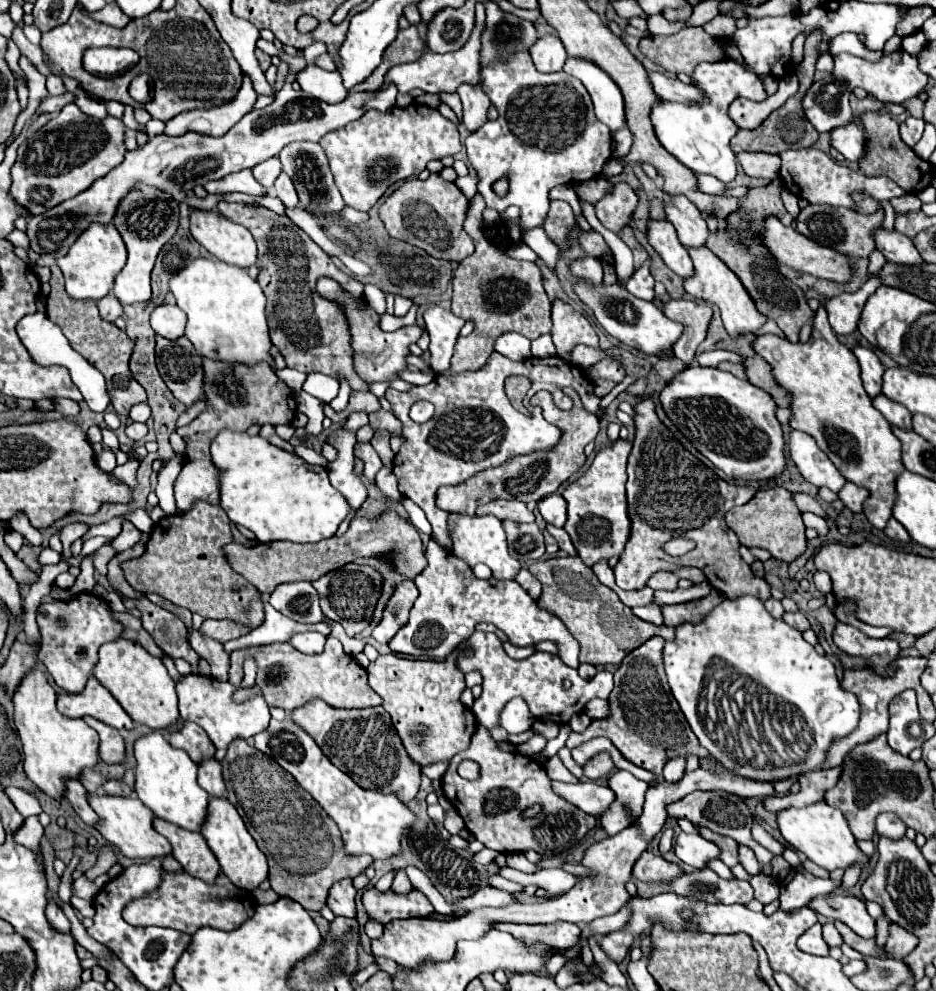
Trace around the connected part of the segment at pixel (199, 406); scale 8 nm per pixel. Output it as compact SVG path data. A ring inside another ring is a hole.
M205 400L195 402L195 404L193 404L191 408L187 408L187 412L185 412L185 414L183 414L183 416L177 420L177 424L179 424L179 426L187 426L187 424L189 424L193 418L197 418L197 416L199 416L199 414L205 410L205 406L207 406L207 404L205 404Z

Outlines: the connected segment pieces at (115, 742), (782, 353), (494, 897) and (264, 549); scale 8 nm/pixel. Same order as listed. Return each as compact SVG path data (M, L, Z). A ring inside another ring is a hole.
M83 718L93 730L99 732L99 738L101 738L101 744L99 744L99 756L105 764L123 764L125 762L125 742L119 734L119 730L99 722L97 718Z
M821 304L819 310L815 312L813 332L811 332L811 338L807 344L791 344L775 334L763 334L757 338L753 348L771 364L777 382L793 394L793 418L789 422L791 428L811 434L817 440L819 448L823 452L827 452L829 460L849 482L869 490L869 498L863 502L863 514L875 528L883 530L887 526L889 518L893 516L893 506L897 500L895 482L897 482L899 474L903 474L903 470L905 470L905 466L901 462L901 442L895 438L891 424L885 422L885 418L879 414L879 410L873 408L871 398L867 396L867 392L863 390L863 384L861 384L861 376L859 376L861 370L857 364L857 358L845 344L841 344L837 340L833 328L829 326L825 306Z
M481 888L479 892L475 892L471 898L465 898L459 906L465 910L475 910L475 908L483 908L483 906L507 906L513 902L513 896L505 890L497 890L497 888Z
M387 512L375 520L367 520L357 516L349 530L341 538L327 538L323 542L315 544L293 544L293 542L269 542L269 544L257 544L257 546L241 546L241 544L227 544L223 546L223 554L229 562L229 566L241 574L247 582L257 586L263 594L273 592L277 584L283 582L297 582L297 580L317 580L323 574L353 562L359 556L379 556L387 554L393 558L393 564L401 574L407 578L415 578L427 564L421 542L413 542L413 526L399 518L395 512Z

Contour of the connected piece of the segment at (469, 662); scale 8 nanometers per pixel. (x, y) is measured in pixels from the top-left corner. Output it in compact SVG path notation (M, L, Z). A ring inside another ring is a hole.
M475 631L467 640L455 649L457 652L457 666L464 674L479 670L483 674L483 694L475 698L473 712L481 726L495 728L499 726L499 716L505 704L511 698L523 698L535 718L547 718L557 724L567 724L571 716L581 714L589 700L603 698L607 700L613 690L613 674L607 670L597 672L591 680L583 680L575 668L563 664L559 656L549 652L535 652L525 660L513 660L507 656L502 642L495 633ZM467 646L467 650L465 647ZM563 680L571 682L569 690L563 690Z

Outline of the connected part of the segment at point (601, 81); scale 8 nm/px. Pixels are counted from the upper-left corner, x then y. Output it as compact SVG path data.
M567 58L565 68L567 74L579 78L587 92L591 94L595 116L607 124L611 132L617 132L625 126L625 110L623 110L623 96L617 84L595 64L581 58Z

